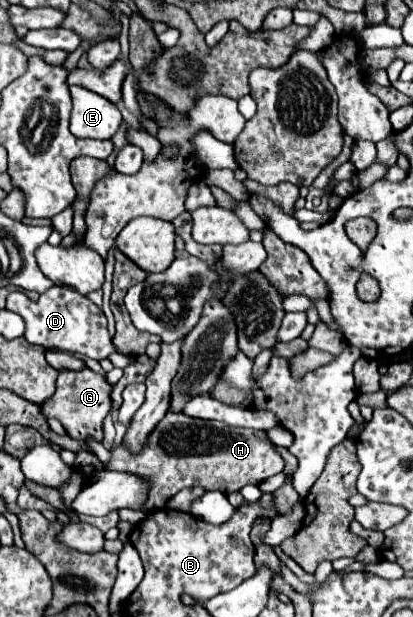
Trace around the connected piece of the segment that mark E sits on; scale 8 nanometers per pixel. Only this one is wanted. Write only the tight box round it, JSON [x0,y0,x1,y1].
[70,87,122,139]

